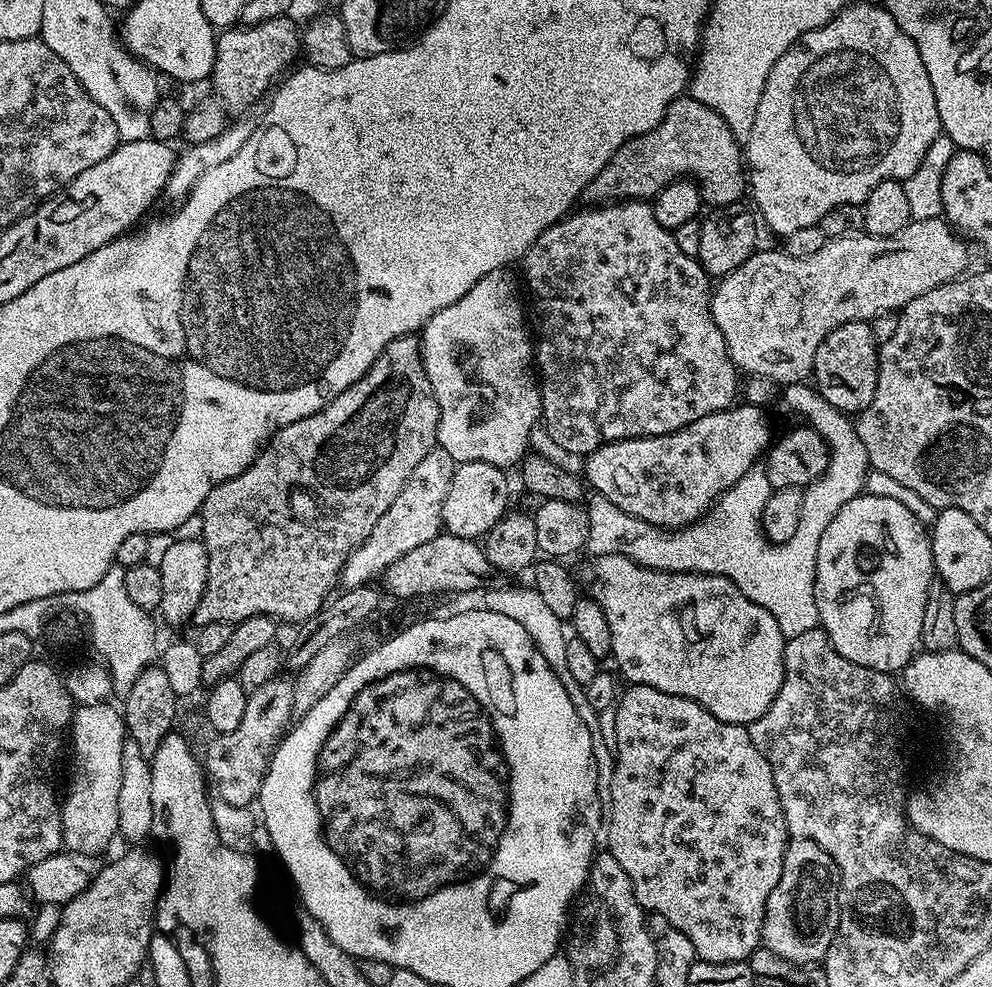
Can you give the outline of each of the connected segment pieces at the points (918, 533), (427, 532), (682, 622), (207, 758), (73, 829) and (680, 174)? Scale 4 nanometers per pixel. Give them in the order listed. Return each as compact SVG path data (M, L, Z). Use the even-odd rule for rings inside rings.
M858 495L834 514L822 534L822 542L818 542L814 594L820 615L819 627L842 658L850 658L850 662L870 670L899 673L921 647L922 613L926 611L926 594L933 579L929 529L894 498Z
M439 446L432 449L418 466L414 466L414 474L406 478L406 486L390 502L390 510L378 518L374 530L346 558L344 568L340 571L339 583L344 588L357 588L368 584L374 576L379 577L392 562L398 560L402 554L422 546L422 542L430 542L430 538L439 536L444 523L442 522L442 502L446 502L446 493L450 491L450 478L454 478L456 461L446 454Z
M598 556L591 562L593 564L584 572L585 578L592 580L590 596L591 599L596 600L598 606L602 606L606 614L606 623L610 625L611 659L616 660L617 666L620 667L619 675L621 677L624 675L628 684L654 686L654 690L662 690L671 696L690 698L698 702L698 706L710 710L714 718L731 724L745 726L753 724L758 718L762 718L762 714L766 714L766 710L770 710L784 681L784 645L786 643L786 637L782 634L782 630L778 630L778 622L774 622L774 614L770 614L770 610L758 606L758 602L750 602L746 594L742 594L742 590L738 590L738 586L734 586L734 582L730 582L724 576L711 576L701 572L660 572L657 568L643 568L625 556Z
M277 678L250 692L242 722L235 730L219 733L215 737L216 741L209 746L208 753L202 756L202 771L215 799L230 802L230 806L246 808L259 797L264 771L291 719L294 697L292 683L291 679Z
M105 702L96 705L79 705L72 713L72 722L70 725L70 748L72 744L72 781L68 784L68 793L63 793L62 803L60 806L60 821L62 822L62 838L64 839L63 847L69 853L77 854L81 852L82 855L88 856L91 852L100 852L112 839L117 839L118 833L116 827L118 826L118 785L122 780L122 746L126 739L126 729L124 727L124 718L119 711L116 712L111 708L111 703Z
M688 94L670 105L662 122L658 122L654 130L630 138L620 147L610 158L610 162L606 162L606 166L602 166L602 170L586 186L583 199L596 206L625 200L647 201L655 198L666 186L685 178L695 181L703 203L708 206L725 208L728 204L737 203L741 199L739 196L746 192L746 160L742 155L741 141L737 140L730 126L726 126L724 119L714 110L710 110L710 106L693 100Z

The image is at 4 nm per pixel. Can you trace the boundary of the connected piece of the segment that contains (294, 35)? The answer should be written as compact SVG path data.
M291 15L279 16L270 18L270 22L233 26L217 35L210 85L212 84L216 91L213 92L215 99L219 100L229 113L247 113L244 111L264 91L267 93L277 83L278 77L285 71L283 68L295 58L296 52L298 56L302 48L302 36L298 31L298 24L296 28L292 19Z

